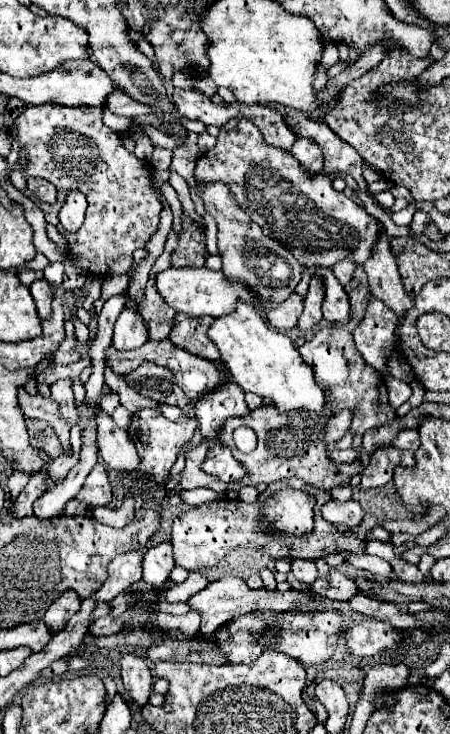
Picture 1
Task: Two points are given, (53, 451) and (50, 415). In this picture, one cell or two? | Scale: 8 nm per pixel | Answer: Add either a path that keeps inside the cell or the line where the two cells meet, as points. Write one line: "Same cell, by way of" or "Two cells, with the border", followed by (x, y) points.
Two cells, with the border (25, 418), (38, 418), (49, 423), (51, 428), (54, 428), (61, 444), (66, 449), (70, 449)

